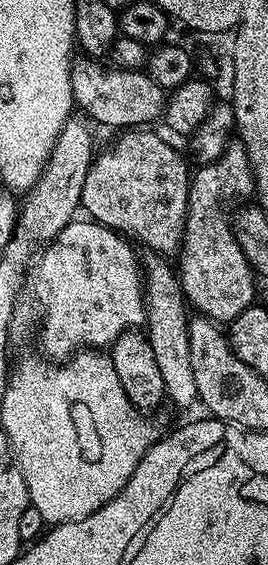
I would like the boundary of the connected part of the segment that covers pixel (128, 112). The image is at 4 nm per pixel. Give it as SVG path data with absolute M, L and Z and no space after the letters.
M77 58L72 64L72 99L75 106L86 111L89 114L86 115L95 124L132 129L153 124L152 121L158 121L163 116L166 91L147 72L119 67L106 70L99 60L81 58Z

